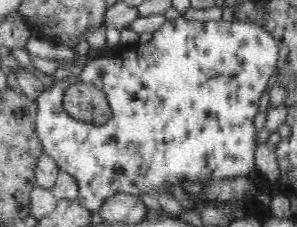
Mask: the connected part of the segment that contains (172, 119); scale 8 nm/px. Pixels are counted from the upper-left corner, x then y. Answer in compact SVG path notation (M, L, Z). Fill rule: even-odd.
M181 16L152 30L152 38L146 46L136 46L130 56L132 60L128 60L128 56L126 47L122 54L112 52L90 59L81 65L80 72L60 79L36 100L35 126L43 152L78 179L78 197L84 208L96 211L102 200L114 192L137 196L147 191L157 196L159 187L167 189L172 183L192 184L194 180L214 173L216 178L255 170L258 134L254 119L259 112L262 92L279 60L277 41L264 26L226 18L219 22L188 21ZM75 82L92 83L102 90L112 112L109 121L93 124L68 117L61 107L62 94L64 88Z

